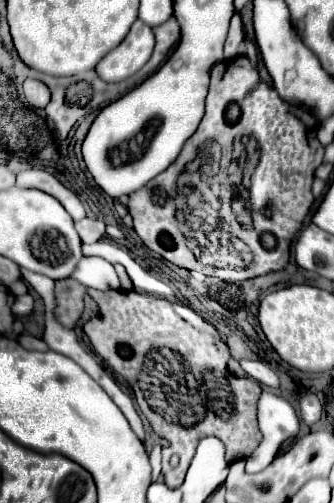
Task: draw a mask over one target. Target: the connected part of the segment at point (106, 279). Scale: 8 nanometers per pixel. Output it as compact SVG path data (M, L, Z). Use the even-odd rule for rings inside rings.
M83 256L77 262L77 268L69 278L95 290L117 290L119 288L119 278L115 274L115 268L107 260L97 258L97 256Z

